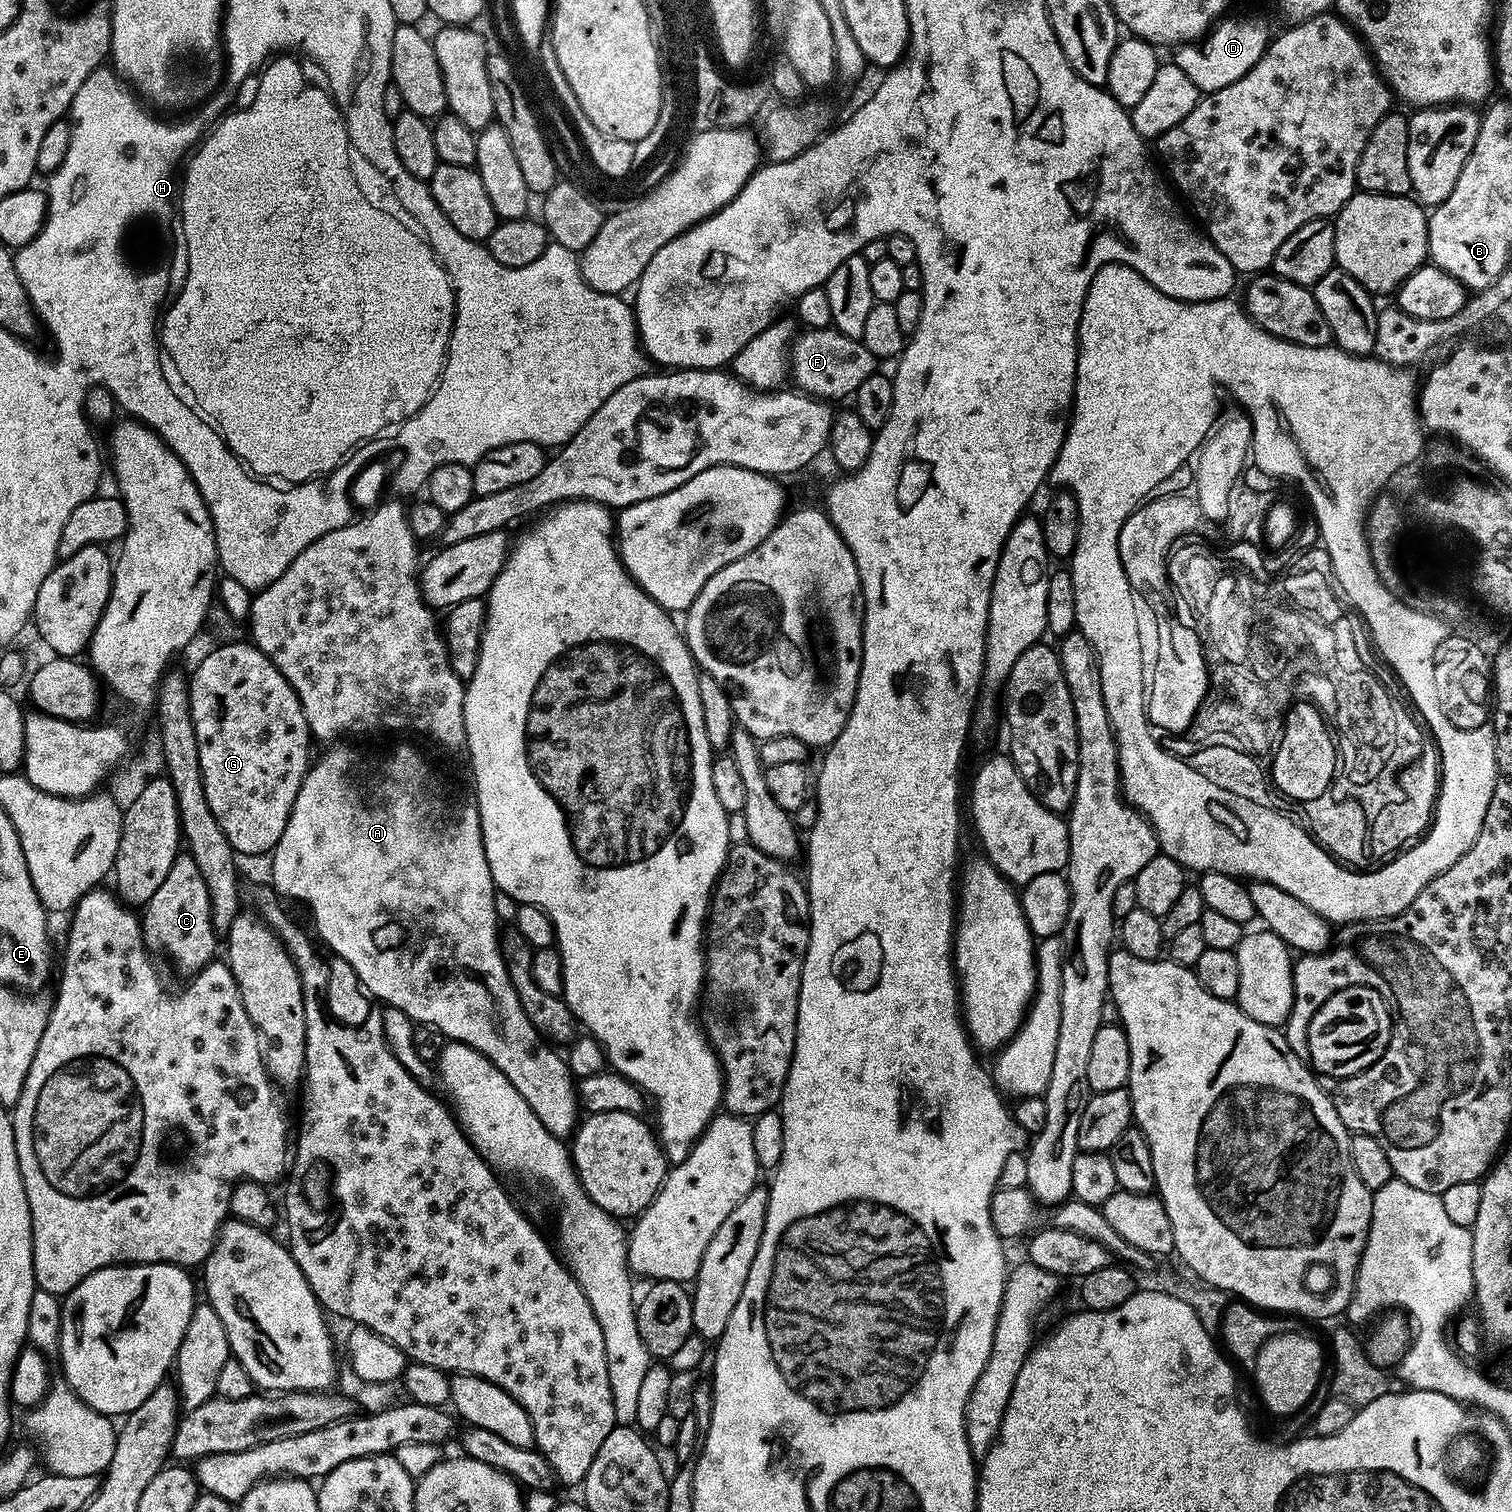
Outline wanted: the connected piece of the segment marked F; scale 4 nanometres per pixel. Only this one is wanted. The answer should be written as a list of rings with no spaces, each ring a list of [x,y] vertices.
[[[809,328],[793,339],[790,349],[790,380],[799,391],[825,402],[851,397],[877,371],[878,361],[860,341],[835,328]]]

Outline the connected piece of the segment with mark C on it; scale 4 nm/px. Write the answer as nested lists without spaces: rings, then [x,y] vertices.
[[[181,854],[176,857],[174,866],[170,866],[170,874],[166,874],[162,886],[158,886],[158,891],[154,893],[154,898],[143,905],[142,923],[144,925],[144,945],[153,954],[165,956],[168,960],[173,960],[182,971],[187,974],[195,974],[203,970],[208,964],[213,963],[216,952],[216,941],[218,935],[212,925],[211,895],[208,893],[206,882],[203,881],[202,874],[199,873],[195,859],[190,854]]]

